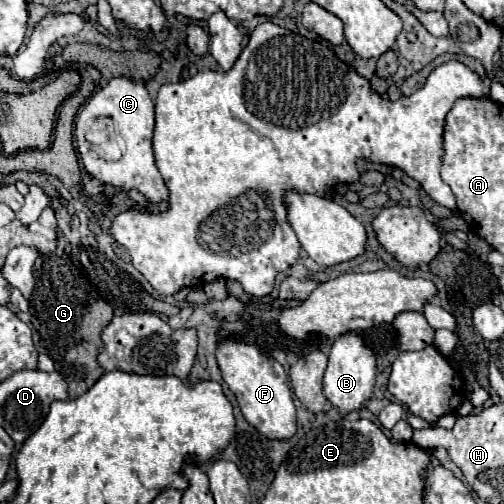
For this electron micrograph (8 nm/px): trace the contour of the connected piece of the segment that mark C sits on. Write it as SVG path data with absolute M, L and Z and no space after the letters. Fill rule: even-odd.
M112 78L100 92L96 92L78 112L76 118L76 148L80 152L82 164L88 174L96 176L104 184L120 186L122 190L136 188L150 202L162 202L168 198L166 184L154 164L152 150L152 130L154 130L154 102L144 86L144 82L132 82L130 78ZM100 114L108 114L112 122L116 122L116 130L120 130L120 138L124 138L124 158L116 158L116 162L104 162L104 158L96 158L92 150L88 150L88 142L84 142L84 126L92 118L100 118Z

